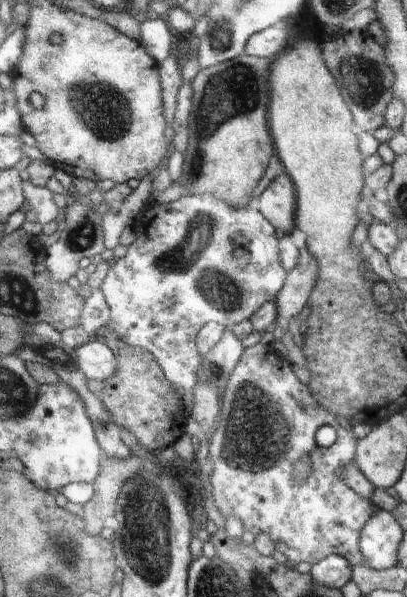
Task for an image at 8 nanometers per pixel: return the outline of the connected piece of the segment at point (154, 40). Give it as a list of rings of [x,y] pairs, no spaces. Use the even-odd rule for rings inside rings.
[[[164,16],[140,24],[139,41],[157,62],[163,62],[173,52],[175,37]]]

